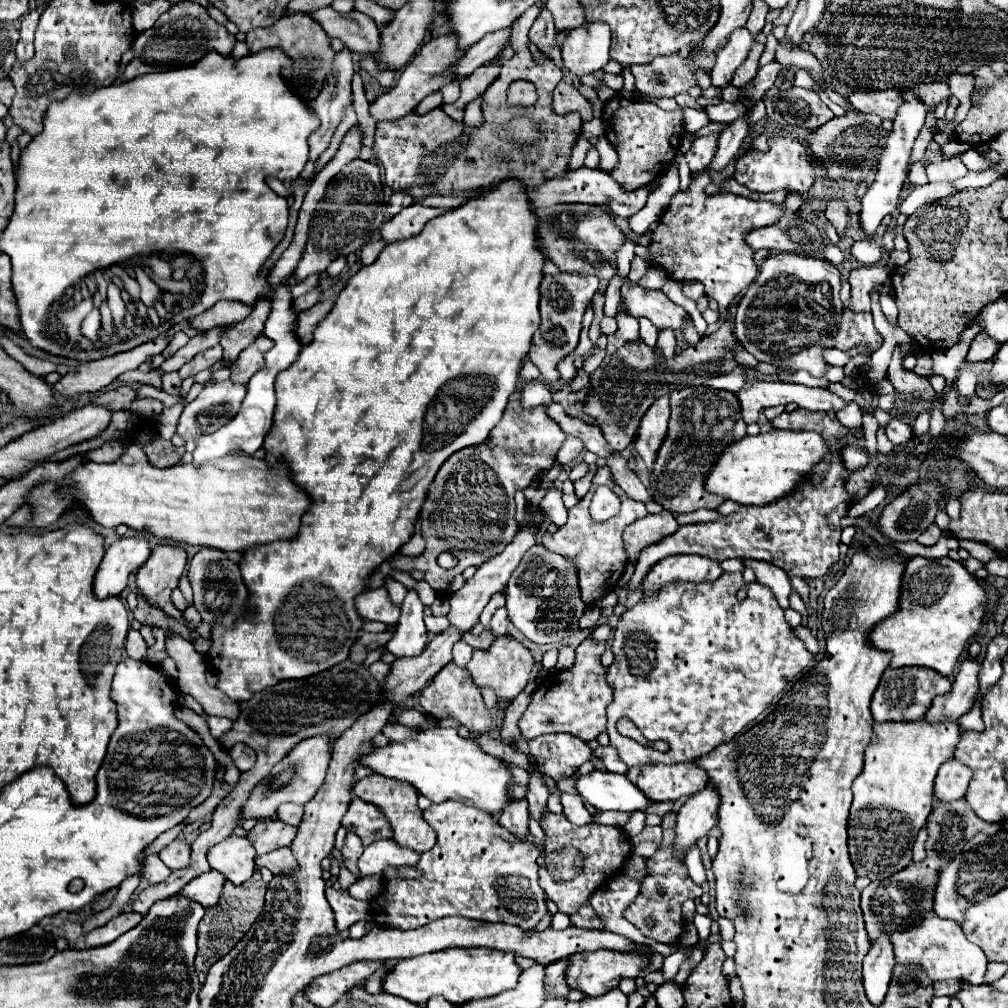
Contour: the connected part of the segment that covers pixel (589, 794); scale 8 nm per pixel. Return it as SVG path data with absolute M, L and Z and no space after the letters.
M592 770L586 776L580 776L574 784L576 792L584 802L594 806L596 810L620 810L634 812L652 806L630 780L622 774L612 774L608 770Z

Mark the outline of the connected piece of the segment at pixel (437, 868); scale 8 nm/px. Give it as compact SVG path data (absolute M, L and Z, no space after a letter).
M446 800L440 804L432 804L424 810L424 820L436 830L438 842L432 850L424 852L420 858L418 868L424 870L424 876L418 880L396 880L396 868L386 868L384 878L390 878L386 884L386 890L370 902L374 908L374 920L380 926L390 926L398 930L410 930L430 924L432 920L444 918L444 916L466 916L472 920L482 922L504 922L514 924L518 928L530 930L540 922L540 918L546 914L544 898L546 894L538 886L538 856L540 850L536 844L516 838L514 834L506 832L498 824L496 818L492 818L488 812L482 812L478 808L466 806L462 802Z

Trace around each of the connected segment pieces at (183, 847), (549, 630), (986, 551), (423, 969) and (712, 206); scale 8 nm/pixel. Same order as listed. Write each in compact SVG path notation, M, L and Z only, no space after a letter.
M176 838L170 842L166 848L160 850L160 860L170 868L170 870L180 870L190 864L190 844L186 840Z
M542 544L532 546L522 558L520 566L512 572L506 584L506 610L510 622L536 644L568 642L578 630L578 620L586 610L578 596L576 572L564 556L546 552Z
M960 540L960 548L964 548L972 558L980 560L982 564L986 564L986 562L990 562L994 556L998 556L998 552L994 552L990 546L978 544L978 542L972 542L972 540Z
M448 948L440 952L420 954L398 960L388 976L382 978L382 988L388 994L402 996L414 1004L424 1006L432 996L446 996L452 1004L490 998L516 986L520 968L514 954L490 948Z
M696 172L688 190L680 190L672 196L668 208L658 220L652 242L648 246L646 262L658 264L668 278L676 282L700 282L708 298L716 300L720 312L726 310L742 290L754 282L758 268L752 260L754 252L746 248L744 236L752 228L772 224L782 216L784 208L770 202L756 202L730 192L718 192L714 196L704 194L705 187L714 179L716 172Z

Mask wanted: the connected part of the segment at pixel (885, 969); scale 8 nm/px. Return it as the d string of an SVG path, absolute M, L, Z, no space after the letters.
M884 934L876 940L870 942L870 950L864 956L864 988L868 1000L878 1006L882 1004L890 978L892 978L892 968L894 968L894 952L892 952L892 942Z

